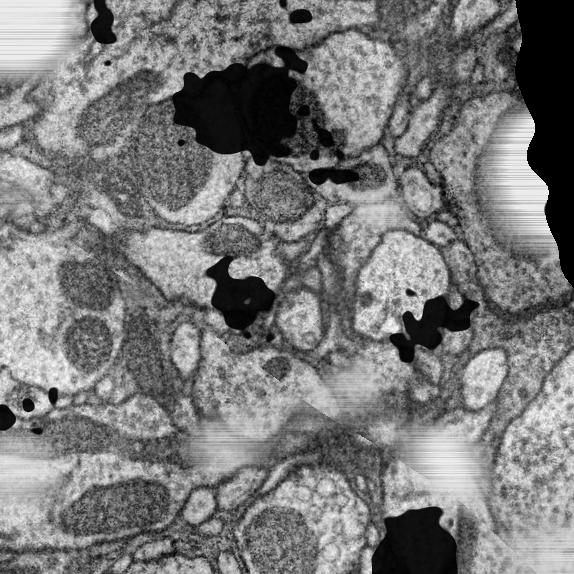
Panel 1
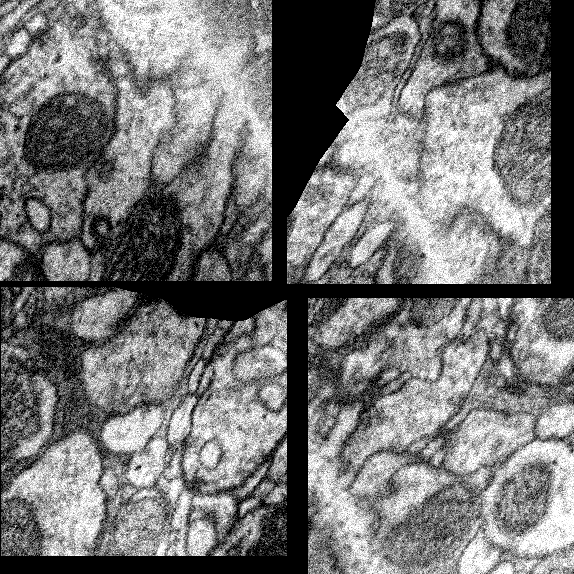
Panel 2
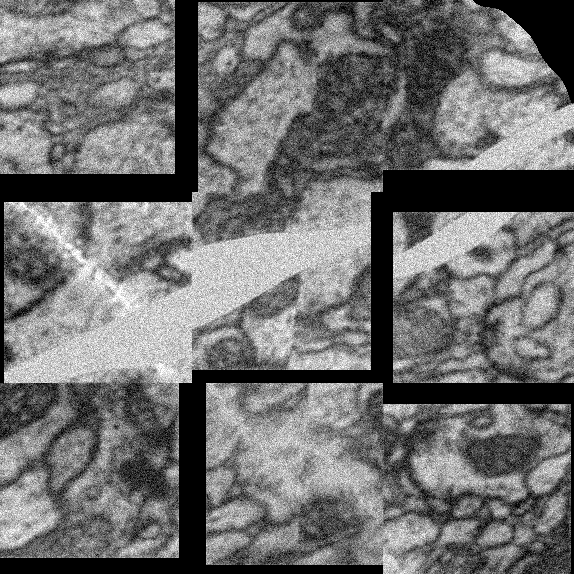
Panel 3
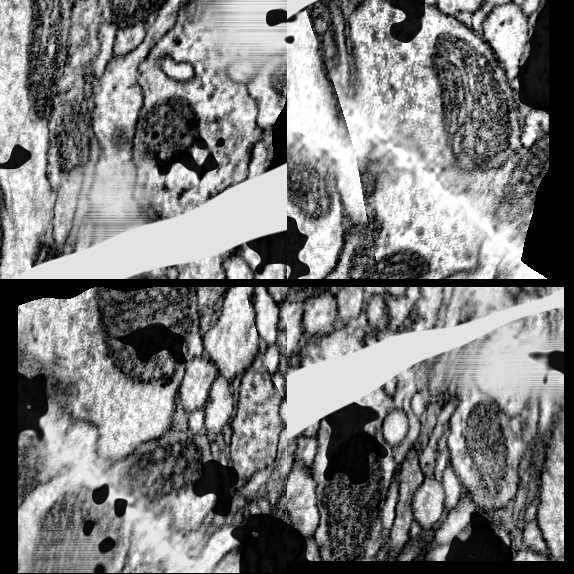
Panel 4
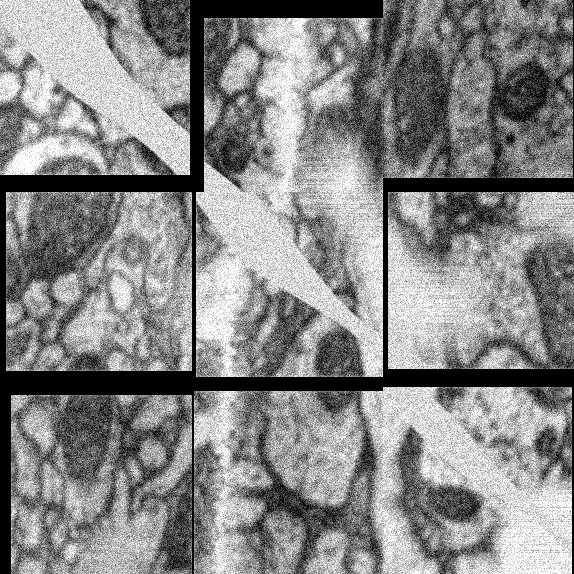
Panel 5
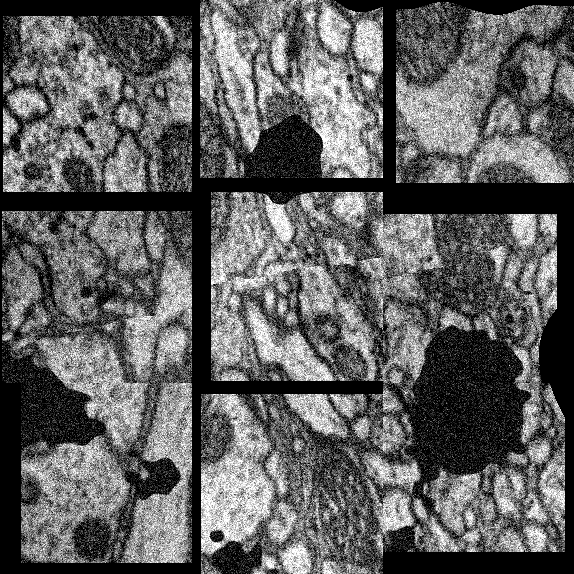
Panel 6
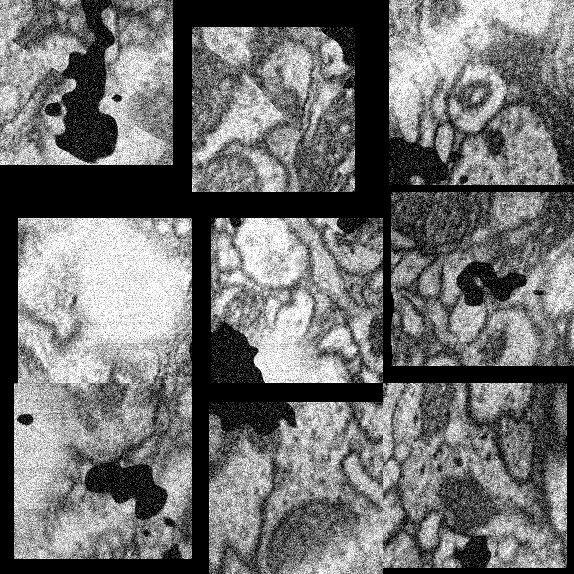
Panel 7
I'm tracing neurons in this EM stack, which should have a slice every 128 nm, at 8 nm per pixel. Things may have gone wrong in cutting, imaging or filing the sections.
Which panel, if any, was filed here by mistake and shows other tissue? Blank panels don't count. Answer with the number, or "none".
1

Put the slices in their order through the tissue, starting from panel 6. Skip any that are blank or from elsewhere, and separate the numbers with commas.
6, 5, 4, 2, 3, 7

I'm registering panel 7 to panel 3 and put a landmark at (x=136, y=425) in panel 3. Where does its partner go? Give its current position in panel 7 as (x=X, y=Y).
(x=494, y=500)

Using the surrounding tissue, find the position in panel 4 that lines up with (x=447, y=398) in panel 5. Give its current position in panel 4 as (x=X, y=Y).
(x=393, y=195)

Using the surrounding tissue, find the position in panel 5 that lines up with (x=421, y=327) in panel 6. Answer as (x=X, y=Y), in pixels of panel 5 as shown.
(x=102, y=285)

